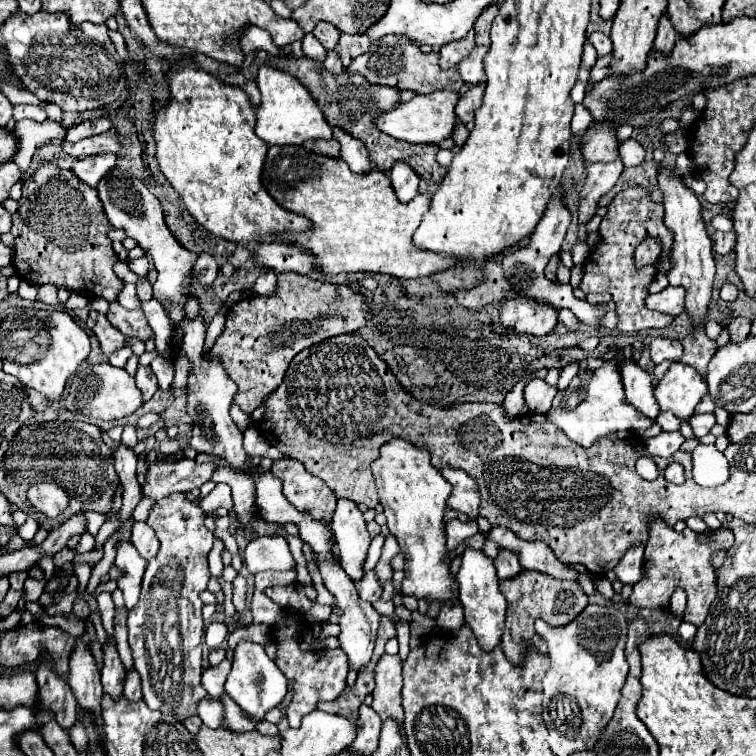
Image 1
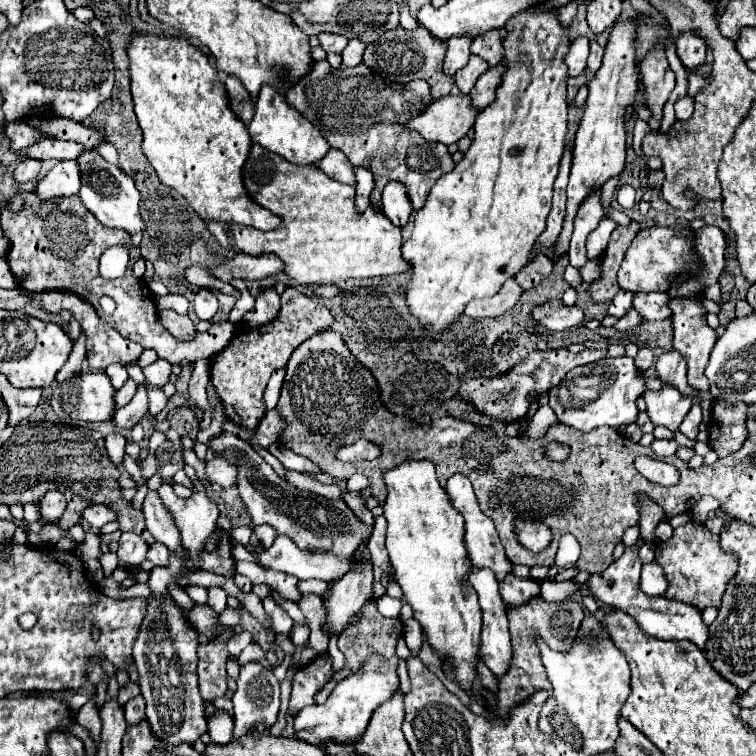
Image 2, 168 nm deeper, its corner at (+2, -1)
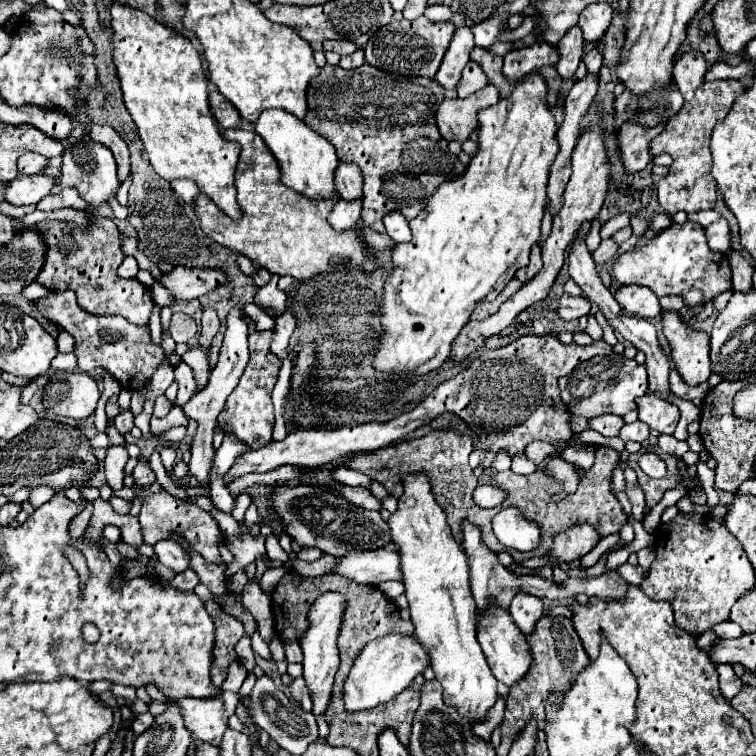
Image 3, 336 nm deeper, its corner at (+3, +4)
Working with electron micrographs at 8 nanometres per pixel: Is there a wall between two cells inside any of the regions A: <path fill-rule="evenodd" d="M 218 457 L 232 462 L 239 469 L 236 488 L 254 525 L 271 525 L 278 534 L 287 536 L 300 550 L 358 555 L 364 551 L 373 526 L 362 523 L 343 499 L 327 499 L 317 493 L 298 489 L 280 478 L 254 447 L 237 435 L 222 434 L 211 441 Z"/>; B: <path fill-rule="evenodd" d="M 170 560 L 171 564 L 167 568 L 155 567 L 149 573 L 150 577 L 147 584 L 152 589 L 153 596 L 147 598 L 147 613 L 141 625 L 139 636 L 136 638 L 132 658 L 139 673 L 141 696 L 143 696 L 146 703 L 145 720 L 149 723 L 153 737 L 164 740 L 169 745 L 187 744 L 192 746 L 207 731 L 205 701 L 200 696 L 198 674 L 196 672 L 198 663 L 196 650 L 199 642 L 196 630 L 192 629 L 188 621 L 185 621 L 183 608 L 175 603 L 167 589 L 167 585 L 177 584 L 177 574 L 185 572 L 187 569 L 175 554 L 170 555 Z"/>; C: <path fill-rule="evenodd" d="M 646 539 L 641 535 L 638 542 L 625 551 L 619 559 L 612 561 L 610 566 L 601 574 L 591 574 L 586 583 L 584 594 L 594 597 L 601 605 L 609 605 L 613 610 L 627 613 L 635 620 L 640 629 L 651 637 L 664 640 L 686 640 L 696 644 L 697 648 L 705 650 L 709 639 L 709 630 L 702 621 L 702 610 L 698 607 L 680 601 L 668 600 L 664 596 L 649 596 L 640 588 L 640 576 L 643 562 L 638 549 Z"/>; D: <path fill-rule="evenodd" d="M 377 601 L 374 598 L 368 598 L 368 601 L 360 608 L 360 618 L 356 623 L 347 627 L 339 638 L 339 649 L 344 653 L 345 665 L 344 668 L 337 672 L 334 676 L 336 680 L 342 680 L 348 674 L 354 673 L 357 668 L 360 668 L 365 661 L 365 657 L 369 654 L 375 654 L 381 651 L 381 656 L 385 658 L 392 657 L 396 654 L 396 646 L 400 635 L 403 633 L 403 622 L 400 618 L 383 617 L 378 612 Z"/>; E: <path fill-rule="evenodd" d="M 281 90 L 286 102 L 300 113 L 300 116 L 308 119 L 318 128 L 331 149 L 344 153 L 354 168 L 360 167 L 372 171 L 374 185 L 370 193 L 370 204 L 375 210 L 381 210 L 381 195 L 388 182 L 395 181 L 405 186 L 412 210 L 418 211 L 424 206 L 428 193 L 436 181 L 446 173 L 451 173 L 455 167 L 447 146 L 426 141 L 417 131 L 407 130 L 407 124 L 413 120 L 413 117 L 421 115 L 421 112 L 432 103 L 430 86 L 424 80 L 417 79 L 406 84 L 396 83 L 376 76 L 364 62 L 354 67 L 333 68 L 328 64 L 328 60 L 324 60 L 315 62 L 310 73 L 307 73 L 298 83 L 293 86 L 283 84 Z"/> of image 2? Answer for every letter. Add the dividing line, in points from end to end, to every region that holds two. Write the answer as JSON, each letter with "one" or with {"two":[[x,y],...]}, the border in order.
{"A":"one","B":"one","C":"one","D":"one","E":"one"}

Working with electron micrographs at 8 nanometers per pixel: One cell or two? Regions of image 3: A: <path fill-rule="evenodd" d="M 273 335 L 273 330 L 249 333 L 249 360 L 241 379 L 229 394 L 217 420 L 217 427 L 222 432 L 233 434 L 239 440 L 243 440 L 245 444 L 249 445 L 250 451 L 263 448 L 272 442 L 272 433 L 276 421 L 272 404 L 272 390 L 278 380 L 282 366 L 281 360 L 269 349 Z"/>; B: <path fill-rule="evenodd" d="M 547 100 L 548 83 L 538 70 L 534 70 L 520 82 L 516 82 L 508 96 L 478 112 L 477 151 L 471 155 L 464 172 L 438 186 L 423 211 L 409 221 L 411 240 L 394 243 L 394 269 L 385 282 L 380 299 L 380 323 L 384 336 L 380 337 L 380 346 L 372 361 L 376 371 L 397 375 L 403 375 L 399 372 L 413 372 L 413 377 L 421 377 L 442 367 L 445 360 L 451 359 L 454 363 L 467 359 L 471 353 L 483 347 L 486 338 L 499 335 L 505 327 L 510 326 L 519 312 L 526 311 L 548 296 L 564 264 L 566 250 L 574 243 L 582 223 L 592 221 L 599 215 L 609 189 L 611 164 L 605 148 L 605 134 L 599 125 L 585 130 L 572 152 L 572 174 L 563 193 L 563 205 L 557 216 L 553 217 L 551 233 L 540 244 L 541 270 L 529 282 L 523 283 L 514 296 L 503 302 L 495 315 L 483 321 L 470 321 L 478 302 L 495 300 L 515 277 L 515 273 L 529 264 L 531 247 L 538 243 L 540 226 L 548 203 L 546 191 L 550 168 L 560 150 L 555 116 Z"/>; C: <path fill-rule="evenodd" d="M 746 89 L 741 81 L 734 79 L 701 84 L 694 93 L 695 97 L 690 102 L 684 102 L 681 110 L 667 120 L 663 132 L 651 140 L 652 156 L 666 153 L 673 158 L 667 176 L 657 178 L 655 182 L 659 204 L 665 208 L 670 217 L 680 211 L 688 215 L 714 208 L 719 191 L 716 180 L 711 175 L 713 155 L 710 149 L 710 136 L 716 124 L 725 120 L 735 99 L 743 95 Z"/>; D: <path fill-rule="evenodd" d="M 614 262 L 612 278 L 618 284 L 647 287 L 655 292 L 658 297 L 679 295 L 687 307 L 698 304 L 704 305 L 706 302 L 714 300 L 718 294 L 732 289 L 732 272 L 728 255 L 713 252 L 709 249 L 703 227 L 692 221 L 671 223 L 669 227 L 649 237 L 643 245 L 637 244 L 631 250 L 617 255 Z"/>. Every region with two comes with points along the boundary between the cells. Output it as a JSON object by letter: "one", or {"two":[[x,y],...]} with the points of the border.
{"A":"one","B":{"two":[[470,321],[454,339],[449,358]]},"C":"one","D":"one"}

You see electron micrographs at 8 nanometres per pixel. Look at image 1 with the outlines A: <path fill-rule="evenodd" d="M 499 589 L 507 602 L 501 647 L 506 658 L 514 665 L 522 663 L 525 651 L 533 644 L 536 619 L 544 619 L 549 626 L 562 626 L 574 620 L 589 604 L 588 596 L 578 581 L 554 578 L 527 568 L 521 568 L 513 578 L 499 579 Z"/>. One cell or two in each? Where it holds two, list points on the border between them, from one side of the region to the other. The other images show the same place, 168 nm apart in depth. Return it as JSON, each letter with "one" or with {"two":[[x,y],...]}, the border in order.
{"A":"one"}

